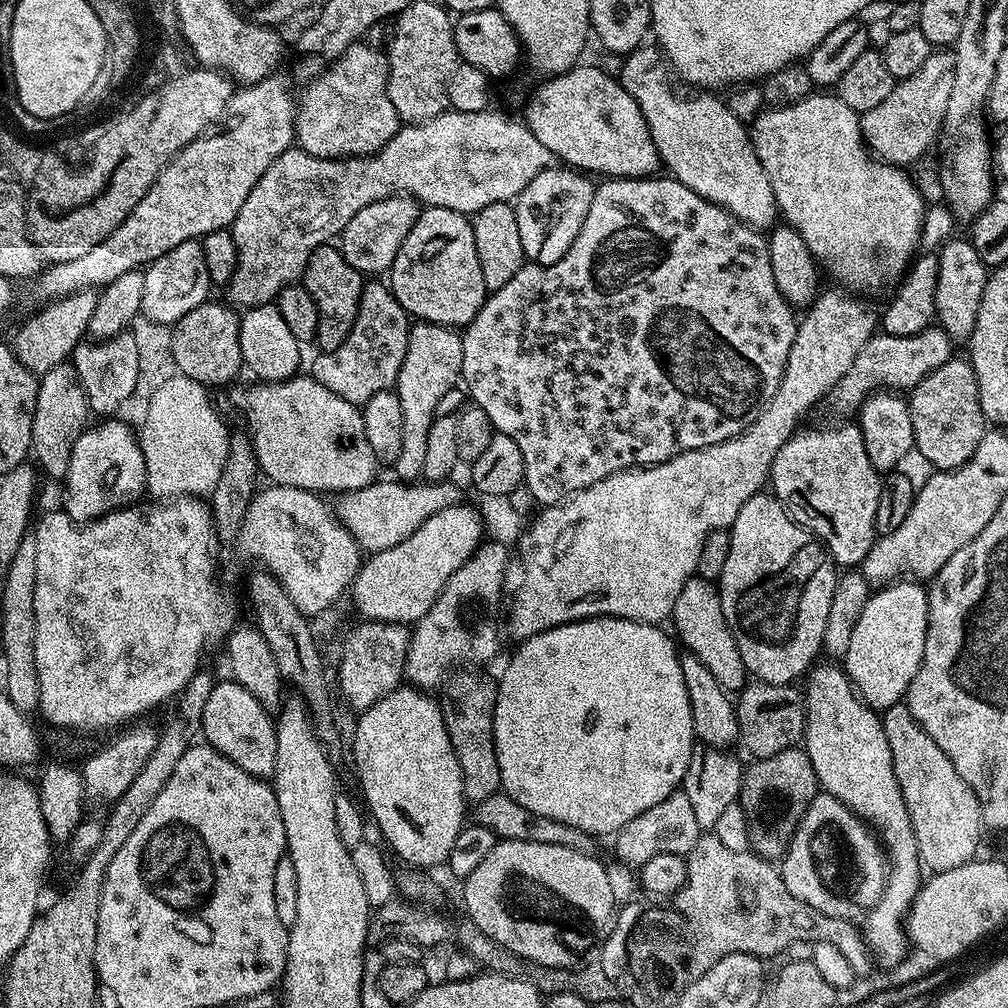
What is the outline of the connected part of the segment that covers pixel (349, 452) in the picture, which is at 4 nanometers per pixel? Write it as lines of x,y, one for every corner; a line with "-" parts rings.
297,374
289,380
252,382
245,392
237,394
236,404
244,411
244,420
248,423
246,431
252,437
260,471
272,479
269,481
273,485
285,484
317,494
339,494
362,490
362,486
377,479
378,462
374,458
374,450
370,450
370,442
366,442
361,409
346,402
346,398
338,398
334,390
326,390
326,386
310,374

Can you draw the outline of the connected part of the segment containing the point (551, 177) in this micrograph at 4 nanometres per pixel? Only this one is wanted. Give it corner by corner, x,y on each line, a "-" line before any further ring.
553,166
542,170
516,197
518,234
522,234
522,250
531,263
553,264
570,250
582,222
586,222
586,210
590,210
594,184
588,180
587,175
571,167

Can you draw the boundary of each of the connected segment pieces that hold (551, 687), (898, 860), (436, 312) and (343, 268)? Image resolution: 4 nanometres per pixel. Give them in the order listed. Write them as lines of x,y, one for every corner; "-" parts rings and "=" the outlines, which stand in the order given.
594,616
591,620
575,620
569,624
563,624
557,628
546,630
542,634
534,634
529,640
519,641
516,653
508,660
508,665
504,668
504,673
498,676
496,686
496,705
494,706
494,742
496,743
496,753
498,754
498,770
500,771
500,786
510,798
514,798
514,802
518,802
518,806
526,806
526,810
530,810
534,814
542,814
542,818
552,818
554,822
564,822
566,826
574,826
578,830
588,833
589,837
608,836
620,831
622,826
626,826
626,822
630,822
630,818
638,818
638,814
646,814
646,810
650,810
650,806
658,806
658,802
662,802
666,798
670,798
670,794
677,791
683,785
684,775
690,766
690,758
694,747
694,733
692,731
692,707
690,706
690,698
686,690
686,682
682,674
682,666
680,665
681,653
676,652
678,644
671,635
670,637
664,633
663,627
655,624
639,624
637,620
624,620
620,616
=
817,663
806,676
808,688
803,689
806,723
802,744
814,766
817,785
838,798
873,829
886,853
888,880
880,901
863,917
862,935
868,951
879,965
896,964
910,952
905,924
908,910
920,893
920,851
898,778
894,774
883,719
877,709
868,707
857,696
852,681
839,663
824,663
828,664
=
425,207
421,211
394,258
391,276
394,298
398,298
409,317
457,330
467,328
490,295
486,282
482,282
471,219
463,212
445,208
=
329,242
318,246
314,254
310,254
308,265
302,277
305,290
314,298
314,306
318,306
318,330
315,343
320,352
338,350
342,342
346,342
346,334
350,334
350,326
354,326
354,318
358,314
358,302
364,289
365,277
341,254
335,243

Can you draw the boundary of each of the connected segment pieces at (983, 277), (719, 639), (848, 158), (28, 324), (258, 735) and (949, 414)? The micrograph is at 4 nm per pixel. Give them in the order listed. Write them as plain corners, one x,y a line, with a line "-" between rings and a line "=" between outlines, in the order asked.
952,238
939,249
938,255
938,290
936,291
935,323
954,342
966,342
971,338
974,326
978,322
978,306
982,306
982,294
986,290
986,282
990,275
987,264
978,258
978,250
974,250
971,239
956,240
=
698,575
691,576
686,586
682,586
682,594
678,594
678,602
674,602
670,620
671,623
676,623
675,635
679,643
687,651
694,653
698,662
702,662
702,666
709,668
710,674
718,678
718,686
722,686
730,694
736,694
749,683
748,667
742,662
742,654
726,622
726,614
722,614
720,590
713,581
704,580
=
811,94
800,101
794,101
783,106
772,106
762,111
757,119
750,124
750,135
754,150
758,154
758,162
762,166
762,170
766,170
766,178
770,178
776,207
783,223
788,224
794,230
798,230
798,234
802,234
802,242
806,242
806,246
810,246
810,254
816,257
817,265
821,269
830,270
833,278
840,283
837,285
843,286
853,294
884,291
887,293
889,290
895,289
896,285
900,283
921,247
920,231
924,228
926,203
924,204
923,194
916,189
915,182
904,173
907,171
903,167
886,164
883,160
877,160
875,156
869,153
864,142
864,136
860,133
860,118
861,113
850,110
850,106
846,106
846,102
842,102
839,96
835,94
829,94
829,96
=
95,291
75,292
60,300
45,303
44,309
37,316
30,317
16,332
14,351
18,362
22,362
22,366
26,366
26,370
33,372
37,378
54,370
54,366
65,363
85,339
90,314
94,314
96,297
=
232,678
213,683
206,710
200,719
203,739
236,766
242,766
251,776
272,778
276,774
276,726
270,712
250,690
=
953,358
934,370
911,389
908,421
914,426
915,451
936,470
960,468
978,450
986,421
978,398
978,382
967,359

